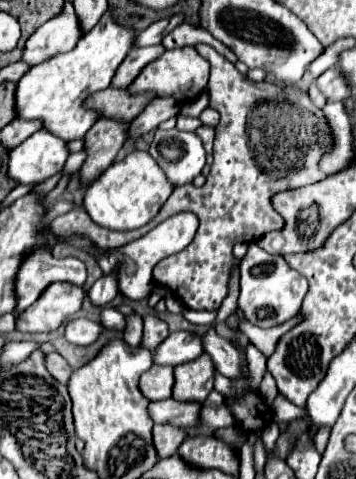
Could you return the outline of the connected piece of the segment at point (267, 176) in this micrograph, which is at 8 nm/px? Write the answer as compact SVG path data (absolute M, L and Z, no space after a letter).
M195 44L195 50L211 64L207 84L211 96L209 106L221 114L221 122L215 128L215 160L205 184L201 188L195 188L193 184L177 186L163 210L159 210L159 214L139 230L103 230L103 226L95 226L95 222L91 222L85 208L57 216L49 226L59 240L83 236L99 250L113 250L145 236L151 228L173 214L193 212L199 218L193 242L179 254L163 258L153 268L153 282L169 288L191 310L217 310L229 292L231 272L239 266L239 260L233 256L233 246L237 242L251 244L263 234L281 228L281 216L271 206L271 198L277 192L295 190L327 178L317 164L319 158L333 148L333 136L323 112L307 94L291 98L289 108L287 96L267 96L267 92L259 90L255 82L247 80L247 76L243 76L211 46Z

